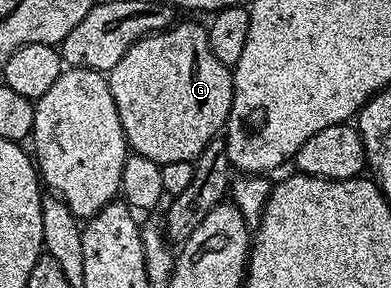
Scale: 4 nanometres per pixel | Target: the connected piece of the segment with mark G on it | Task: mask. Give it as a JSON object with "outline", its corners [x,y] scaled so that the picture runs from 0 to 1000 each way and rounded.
{"outline":[[[488,73],[440,83],[409,115],[363,128],[320,191],[309,219],[279,257],[289,358],[299,358],[299,399],[309,399],[309,441],[325,472],[325,500],[371,552],[391,552],[404,573],[496,559],[537,490],[573,458],[581,403],[596,358],[593,243],[545,191],[535,163],[529,104]]]}

